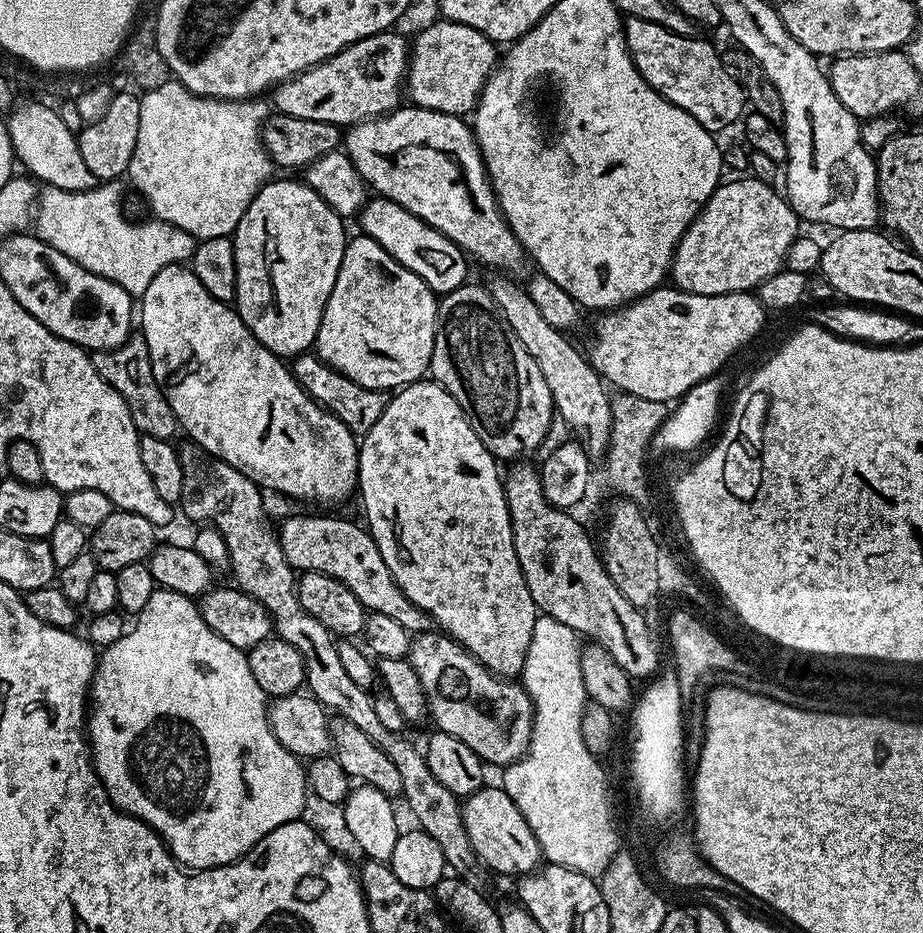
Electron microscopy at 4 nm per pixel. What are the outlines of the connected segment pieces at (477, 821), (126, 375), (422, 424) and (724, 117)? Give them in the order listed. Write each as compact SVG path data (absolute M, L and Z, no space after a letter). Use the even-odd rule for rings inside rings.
M503 787L479 788L474 795L463 801L460 813L466 826L466 838L470 838L470 846L485 869L493 868L511 878L536 871L542 860L539 842L534 838L526 818L522 818L522 810L518 810Z
M133 334L127 342L112 352L98 352L94 356L98 374L122 394L126 406L130 406L130 418L134 418L134 426L141 436L162 438L171 441L172 435L178 432L176 415L170 410L170 402L166 402L164 390L154 378L154 370L150 362L150 350L146 346L143 335Z
M417 382L409 384L397 391L382 410L382 418L370 426L370 430L359 441L360 449L360 475L358 477L358 500L364 503L364 516L366 527L372 533L374 542L378 542L378 550L382 550L382 562L390 566L390 574L394 574L394 582L447 635L456 640L470 655L474 657L493 675L499 678L516 678L524 671L526 650L530 646L530 634L534 634L534 622L537 618L536 603L530 598L530 590L526 590L526 578L522 578L522 570L518 566L518 554L514 550L512 537L512 519L508 513L508 499L504 496L504 480L499 472L498 461L495 456L482 446L478 434L470 426L466 414L454 402L452 395L441 384L435 382Z
M628 18L624 20L624 37L628 52L636 64L636 68L646 78L646 82L662 98L666 98L674 106L686 110L690 118L694 118L707 132L720 134L723 128L728 128L732 123L739 121L746 112L746 97L744 88L726 70L720 60L720 52L712 44L700 40L696 36L679 36L654 22L642 22L642 18Z

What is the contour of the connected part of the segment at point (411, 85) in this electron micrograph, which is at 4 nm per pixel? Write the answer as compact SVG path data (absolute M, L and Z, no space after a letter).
M436 18L433 24L428 24L413 39L410 44L410 55L408 57L408 70L406 73L406 96L417 108L426 110L438 110L442 114L450 114L461 118L467 117L475 109L480 101L480 92L484 89L492 74L492 69L498 63L497 45L489 36L474 30L465 24L459 24L453 20Z

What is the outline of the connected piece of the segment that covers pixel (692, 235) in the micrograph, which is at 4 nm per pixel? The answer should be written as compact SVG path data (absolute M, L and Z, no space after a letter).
M732 178L727 182L721 182L717 184L716 188L712 191L712 196L708 201L704 203L704 209L698 213L697 216L692 219L692 224L682 234L682 238L678 242L676 251L672 254L672 266L670 269L670 280L677 288L681 288L684 292L690 294L706 294L707 296L713 296L714 294L730 294L731 292L752 292L759 289L760 283L766 278L770 278L774 273L781 271L784 268L784 259L786 258L786 250L790 250L790 242L794 242L796 237L801 235L802 221L796 212L788 203L787 199L783 195L780 196L775 191L777 190L771 184L764 184L762 181L755 178L747 178L748 180L742 180L746 178Z

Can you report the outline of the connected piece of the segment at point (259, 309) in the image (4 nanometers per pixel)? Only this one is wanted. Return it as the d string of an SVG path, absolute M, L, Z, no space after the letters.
M273 178L260 187L256 197L248 204L246 214L242 214L242 222L238 222L236 231L232 233L230 239L234 246L234 262L236 263L236 299L234 301L236 313L254 334L254 338L258 338L258 342L262 342L262 346L266 346L266 350L270 350L275 356L295 358L305 355L315 345L318 326L322 322L322 314L326 310L330 290L334 290L334 282L338 278L338 270L342 266L346 243L344 224L345 221L341 216L311 186L304 183L303 179L279 180L279 178Z

